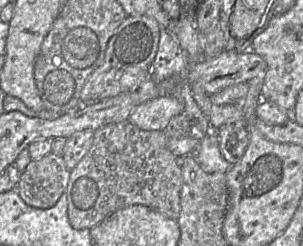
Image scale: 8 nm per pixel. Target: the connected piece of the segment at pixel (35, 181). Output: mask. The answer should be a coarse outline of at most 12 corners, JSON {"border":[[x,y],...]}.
{"border":[[49,153],[20,172],[27,205],[48,209],[66,192],[62,156]]}

